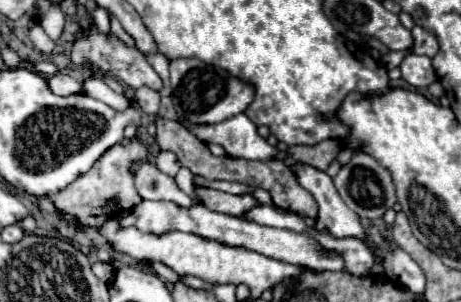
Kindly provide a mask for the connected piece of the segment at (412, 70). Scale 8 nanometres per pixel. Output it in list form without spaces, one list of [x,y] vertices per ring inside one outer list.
[[[407,55],[401,63],[403,79],[413,87],[429,87],[437,81],[431,59],[425,55]]]

